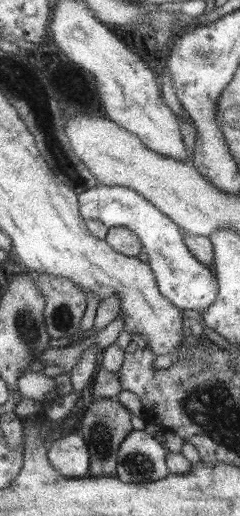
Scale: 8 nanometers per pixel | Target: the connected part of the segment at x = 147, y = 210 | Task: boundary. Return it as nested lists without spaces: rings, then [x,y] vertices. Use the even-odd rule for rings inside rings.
[[[92,187],[78,195],[79,212],[85,222],[96,221],[102,223],[102,226],[108,230],[110,228],[128,229],[130,233],[134,233],[139,238],[140,244],[144,246],[144,253],[147,255],[147,265],[151,267],[152,273],[155,275],[155,281],[158,283],[159,292],[171,301],[178,309],[201,309],[207,308],[214,303],[216,295],[218,295],[219,286],[211,267],[206,267],[200,263],[187,248],[184,237],[178,233],[179,227],[172,222],[167,214],[162,214],[152,203],[148,202],[142,195],[136,194],[134,190],[128,187]]]

